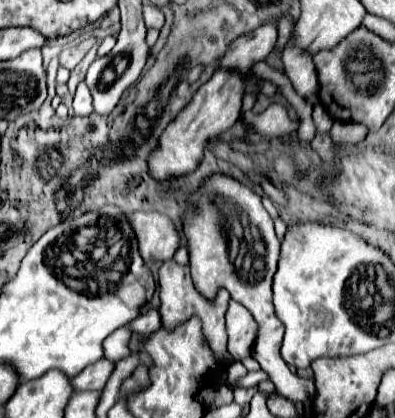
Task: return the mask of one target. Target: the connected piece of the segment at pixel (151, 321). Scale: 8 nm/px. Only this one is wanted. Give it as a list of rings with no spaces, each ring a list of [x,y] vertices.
[[[158,310],[142,312],[142,316],[138,316],[136,320],[130,322],[130,328],[138,334],[138,342],[144,344],[148,340],[148,336],[154,334],[160,328],[160,314],[158,314]]]

